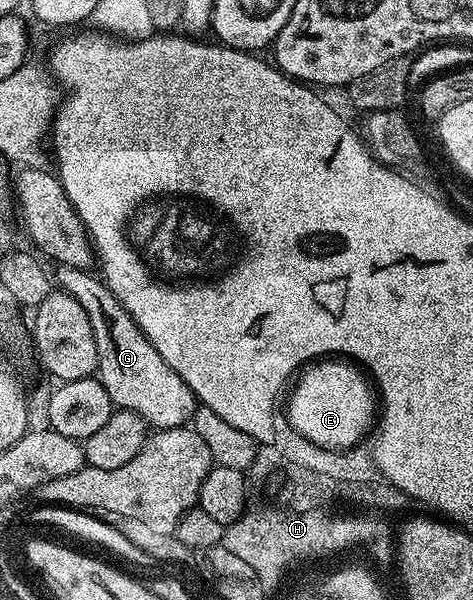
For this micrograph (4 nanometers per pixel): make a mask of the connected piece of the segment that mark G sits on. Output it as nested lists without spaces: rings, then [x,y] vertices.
[[[59,266],[56,271],[53,278],[58,289],[76,298],[81,308],[85,308],[89,316],[89,324],[93,324],[93,340],[97,340],[97,364],[99,365],[97,377],[105,392],[109,392],[112,407],[141,416],[147,421],[148,427],[155,430],[187,426],[192,421],[197,407],[195,393],[189,388],[189,384],[185,384],[185,380],[181,380],[181,376],[177,376],[177,372],[173,372],[173,368],[169,368],[169,364],[165,364],[165,360],[161,360],[161,352],[157,352],[157,348],[149,344],[147,337],[139,331],[137,324],[129,316],[129,312],[125,312],[125,308],[117,301],[115,295],[109,292],[103,279],[92,273],[90,269]]]

